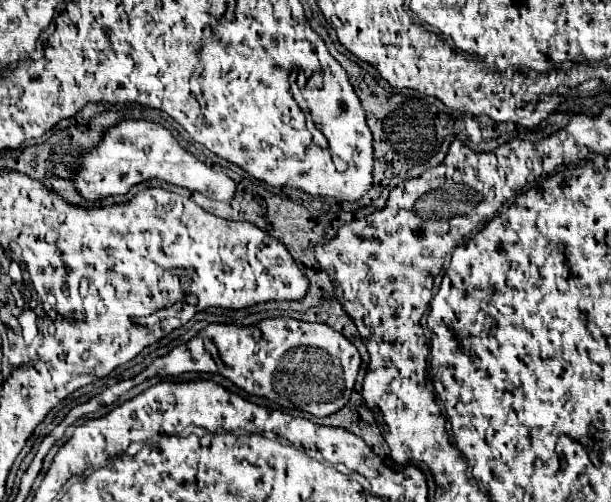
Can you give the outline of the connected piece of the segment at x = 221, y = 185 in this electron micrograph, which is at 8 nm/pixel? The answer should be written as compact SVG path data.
M120 119L116 125L104 129L98 147L80 157L78 169L72 175L76 191L86 201L98 201L108 195L126 195L130 187L148 179L160 179L192 193L210 193L216 201L230 201L236 193L236 185L230 177L208 169L192 153L182 149L168 129L148 119Z

